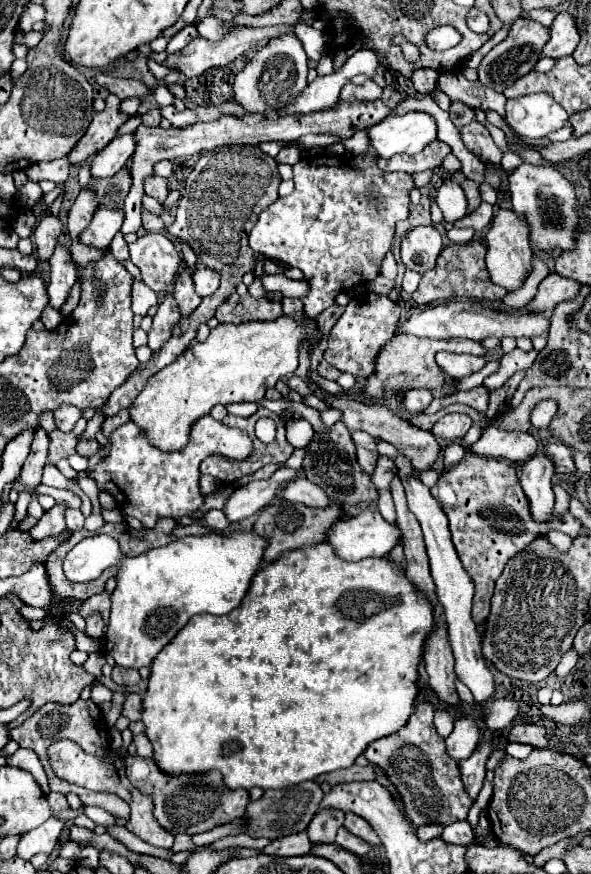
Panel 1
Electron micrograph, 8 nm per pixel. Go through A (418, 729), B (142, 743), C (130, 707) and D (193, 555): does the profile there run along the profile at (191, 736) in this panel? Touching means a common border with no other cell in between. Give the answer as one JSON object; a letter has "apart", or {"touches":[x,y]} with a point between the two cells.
{"A":{"touches":[395,731]},"B":{"touches":[151,744]},"C":{"touches":[142,708]},"D":{"touches":[206,613]}}

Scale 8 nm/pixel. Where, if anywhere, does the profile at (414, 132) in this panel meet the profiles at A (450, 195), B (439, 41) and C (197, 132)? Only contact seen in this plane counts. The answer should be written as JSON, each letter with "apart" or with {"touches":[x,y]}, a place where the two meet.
{"A":"apart","B":"apart","C":{"touches":[380,121]}}

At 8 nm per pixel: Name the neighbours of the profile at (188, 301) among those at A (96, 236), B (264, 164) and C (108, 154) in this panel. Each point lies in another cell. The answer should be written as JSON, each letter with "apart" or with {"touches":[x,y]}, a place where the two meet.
{"A":"apart","B":{"touches":[192,310]},"C":"apart"}

